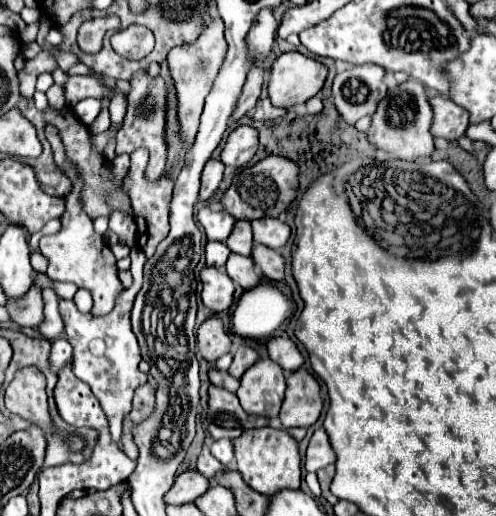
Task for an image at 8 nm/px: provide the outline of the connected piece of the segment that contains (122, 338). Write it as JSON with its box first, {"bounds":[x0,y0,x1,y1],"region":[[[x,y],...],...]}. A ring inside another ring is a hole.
{"bounds":[59,246,147,450],"region":[[[133,246],[131,248],[131,274],[133,274],[133,286],[123,290],[119,294],[119,300],[113,308],[111,314],[97,318],[91,314],[81,314],[73,300],[59,300],[59,314],[63,318],[65,324],[65,334],[69,344],[75,350],[73,356],[73,374],[87,382],[91,386],[91,390],[95,392],[95,396],[101,402],[101,408],[105,410],[107,418],[109,418],[109,428],[111,428],[111,436],[117,442],[117,446],[123,450],[121,444],[121,436],[123,436],[123,418],[125,414],[131,412],[131,400],[133,400],[133,390],[137,386],[141,386],[143,382],[147,382],[147,374],[143,374],[139,370],[139,362],[141,362],[141,350],[137,344],[137,338],[131,330],[131,322],[129,322],[129,312],[135,300],[135,294],[139,292],[141,284],[143,284],[143,264],[145,264],[145,254],[141,252],[141,248]]]}

